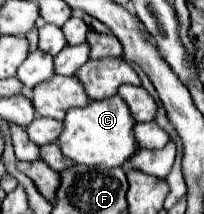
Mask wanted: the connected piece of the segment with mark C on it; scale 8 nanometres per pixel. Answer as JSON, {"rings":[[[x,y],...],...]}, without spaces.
{"rings":[[[112,96],[106,100],[90,102],[84,108],[68,110],[64,118],[64,130],[60,132],[56,144],[60,146],[62,154],[78,164],[86,166],[124,166],[124,162],[138,150],[138,144],[132,134],[134,120],[126,102],[120,96]]]}

